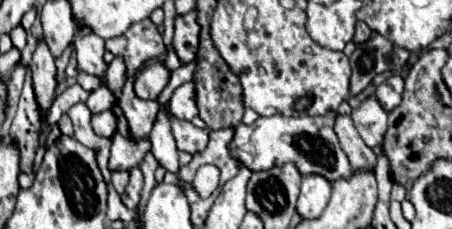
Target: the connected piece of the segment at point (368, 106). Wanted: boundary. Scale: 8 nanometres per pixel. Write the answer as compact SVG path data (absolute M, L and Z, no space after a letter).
M368 98L366 102L360 104L360 108L352 112L354 126L360 132L366 146L370 148L382 146L384 134L386 134L386 118L388 114L384 112L384 108L376 98Z

